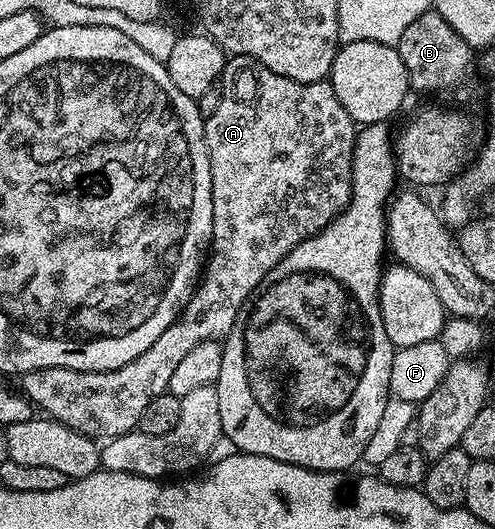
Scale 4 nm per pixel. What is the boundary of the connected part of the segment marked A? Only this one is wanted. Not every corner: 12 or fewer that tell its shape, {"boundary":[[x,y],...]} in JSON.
{"boundary":[[237,53],[204,117],[210,252],[179,317],[110,371],[20,381],[87,437],[135,430],[183,356],[347,206],[331,80]]}

